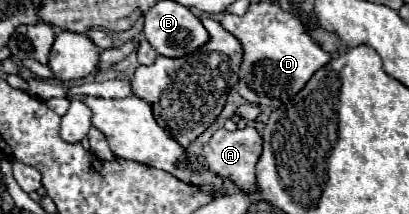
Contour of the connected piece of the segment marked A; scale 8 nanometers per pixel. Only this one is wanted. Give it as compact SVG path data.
M245 127L245 129L237 129L237 131L219 129L211 137L211 141L203 147L203 157L207 161L207 167L215 175L229 179L237 189L241 189L245 193L257 193L259 187L257 187L257 179L255 179L255 165L261 157L261 145L263 145L263 139L255 127Z

